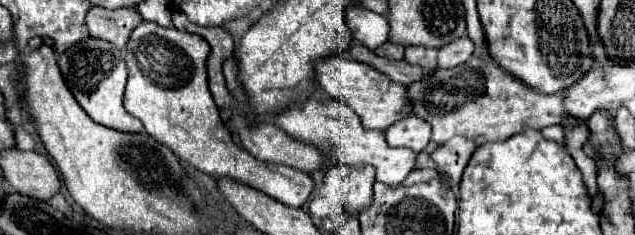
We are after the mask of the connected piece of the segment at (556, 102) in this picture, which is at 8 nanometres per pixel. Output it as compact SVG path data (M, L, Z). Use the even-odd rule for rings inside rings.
M478 57L468 59L454 69L438 69L430 81L412 83L408 87L408 97L412 99L414 115L426 119L432 125L432 139L442 145L454 135L462 135L466 139L476 141L478 145L490 141L504 141L514 133L520 133L522 127L544 129L548 125L564 125L564 141L566 149L582 171L584 183L590 195L596 195L596 163L584 153L584 145L590 139L588 121L580 121L578 125L568 125L566 119L572 117L564 107L566 91L542 95L534 89L524 87L520 81L512 79L512 75L504 73L504 69L496 63L486 63Z

